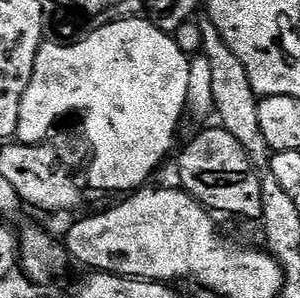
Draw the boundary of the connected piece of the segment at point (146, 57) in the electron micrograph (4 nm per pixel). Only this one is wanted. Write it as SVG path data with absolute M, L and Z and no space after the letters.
M119 19L116 23L106 23L73 43L44 42L35 58L33 77L19 106L18 142L44 142L58 119L80 111L83 114L83 127L87 130L87 143L91 146L88 185L100 187L103 191L134 192L150 180L147 178L158 169L159 162L170 153L175 143L179 118L183 111L185 115L188 110L190 68L191 59L179 48L174 34L150 19Z

